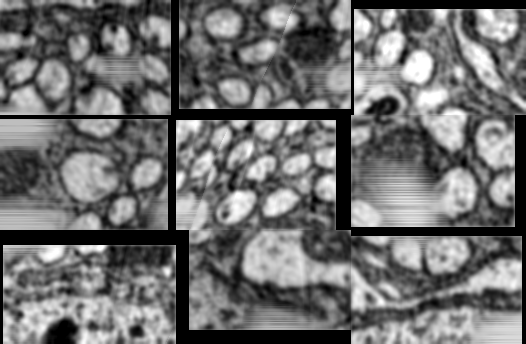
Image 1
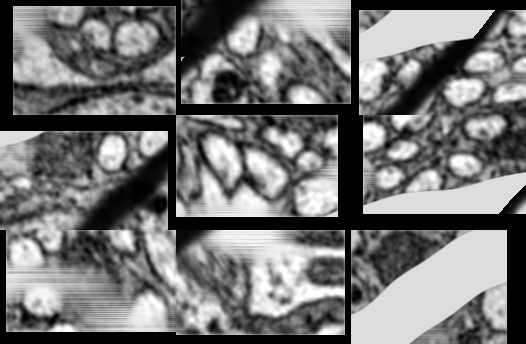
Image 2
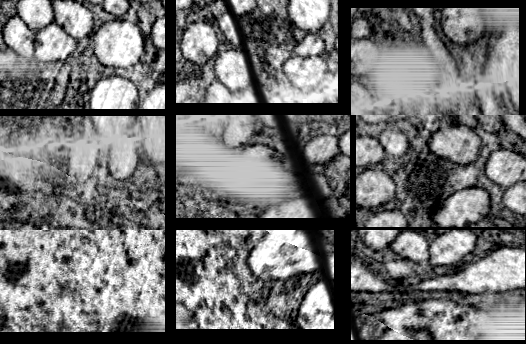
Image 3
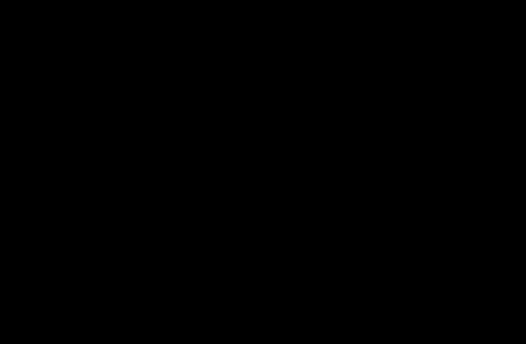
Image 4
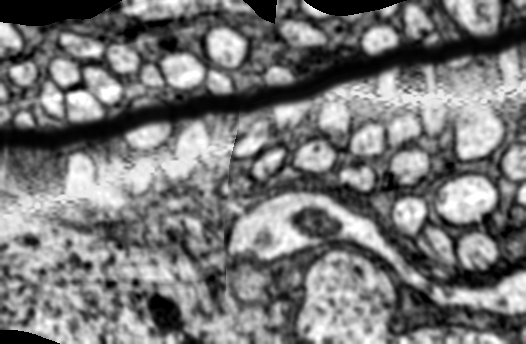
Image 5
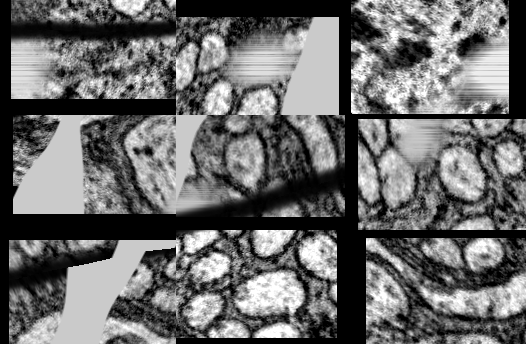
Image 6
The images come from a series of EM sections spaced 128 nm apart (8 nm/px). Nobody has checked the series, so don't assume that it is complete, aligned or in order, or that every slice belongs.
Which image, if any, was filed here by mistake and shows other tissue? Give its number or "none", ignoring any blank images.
none

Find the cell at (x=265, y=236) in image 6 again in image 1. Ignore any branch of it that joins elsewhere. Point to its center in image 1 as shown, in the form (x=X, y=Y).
(x=446, y=119)

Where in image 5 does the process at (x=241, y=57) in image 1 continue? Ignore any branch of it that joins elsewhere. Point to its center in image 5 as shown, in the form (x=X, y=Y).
(x=300, y=34)

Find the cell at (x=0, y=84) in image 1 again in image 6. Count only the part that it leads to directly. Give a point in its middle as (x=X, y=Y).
(x=365, y=172)

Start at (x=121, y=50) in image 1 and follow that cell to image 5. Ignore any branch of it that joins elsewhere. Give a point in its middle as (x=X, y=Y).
(x=181, y=71)

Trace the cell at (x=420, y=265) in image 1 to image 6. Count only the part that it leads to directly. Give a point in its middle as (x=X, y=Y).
(x=442, y=250)

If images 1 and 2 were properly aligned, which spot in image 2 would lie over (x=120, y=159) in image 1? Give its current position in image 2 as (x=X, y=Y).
(x=395, y=61)

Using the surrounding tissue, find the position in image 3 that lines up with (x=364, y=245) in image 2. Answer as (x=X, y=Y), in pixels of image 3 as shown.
(x=6, y=81)

